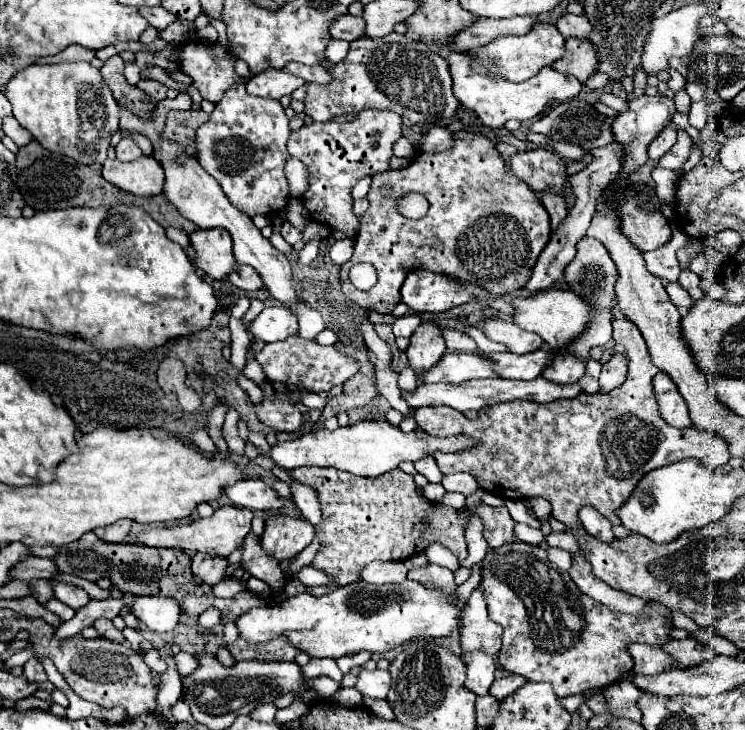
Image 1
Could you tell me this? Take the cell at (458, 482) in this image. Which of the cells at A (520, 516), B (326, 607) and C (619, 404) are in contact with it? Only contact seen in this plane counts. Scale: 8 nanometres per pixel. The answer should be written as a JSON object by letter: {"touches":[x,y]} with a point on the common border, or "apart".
{"A":"apart","B":"apart","C":{"touches":[467,473]}}

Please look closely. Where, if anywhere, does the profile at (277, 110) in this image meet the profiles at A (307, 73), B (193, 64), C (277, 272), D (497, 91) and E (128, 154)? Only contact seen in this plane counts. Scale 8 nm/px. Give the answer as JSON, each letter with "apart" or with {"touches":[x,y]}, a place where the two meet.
{"A":"apart","B":{"touches":[227,90]},"C":{"touches":[222,189]},"D":"apart","E":"apart"}

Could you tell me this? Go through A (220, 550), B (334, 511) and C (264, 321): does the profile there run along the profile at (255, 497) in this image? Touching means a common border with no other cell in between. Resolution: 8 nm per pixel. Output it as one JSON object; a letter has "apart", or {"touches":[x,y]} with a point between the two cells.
{"A":{"touches":[244,507]},"B":"apart","C":"apart"}

